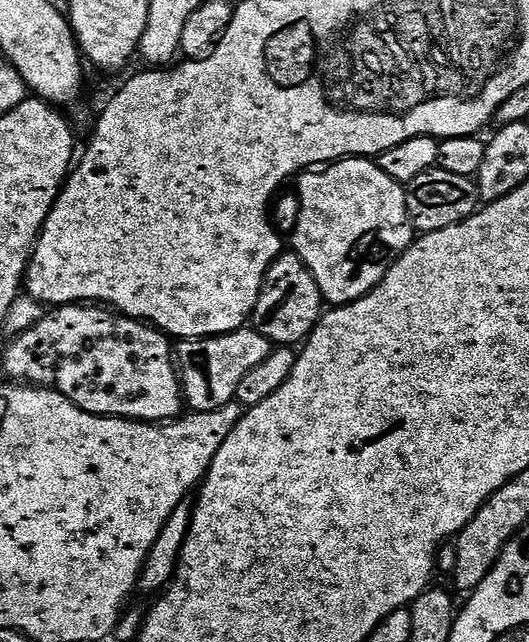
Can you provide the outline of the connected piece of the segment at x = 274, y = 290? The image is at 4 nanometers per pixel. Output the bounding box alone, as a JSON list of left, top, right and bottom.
[252,250,325,346]

